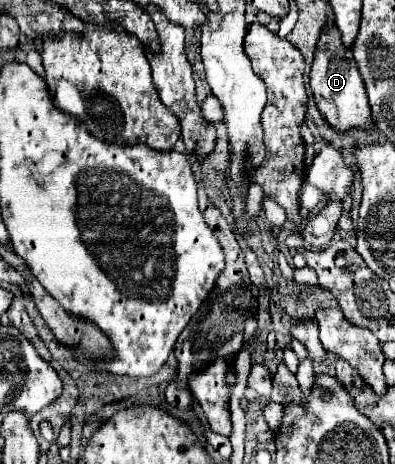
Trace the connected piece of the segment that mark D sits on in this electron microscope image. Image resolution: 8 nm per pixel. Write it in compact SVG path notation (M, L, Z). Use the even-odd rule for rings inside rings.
M325 22L317 48L315 48L315 60L311 66L311 76L309 84L313 88L313 96L317 102L317 108L321 110L323 118L337 128L339 132L347 132L349 128L373 128L371 122L371 108L367 102L367 92L363 78L357 72L357 64L353 58L351 48L343 46L341 42L341 32L337 30L335 22Z

